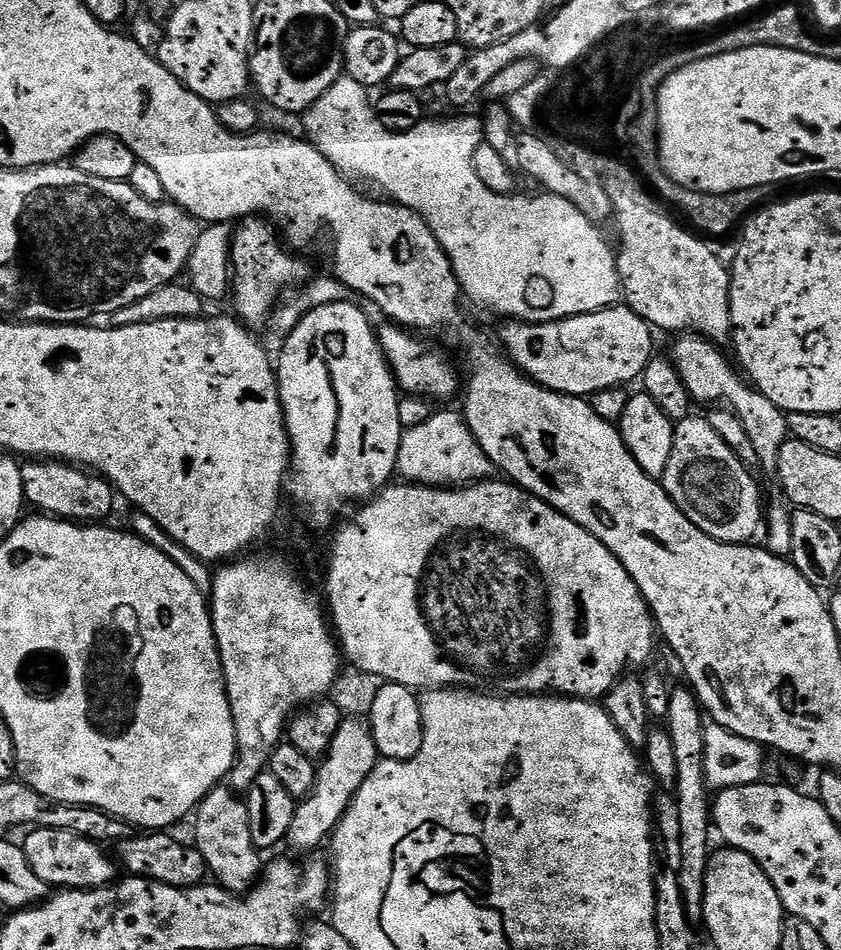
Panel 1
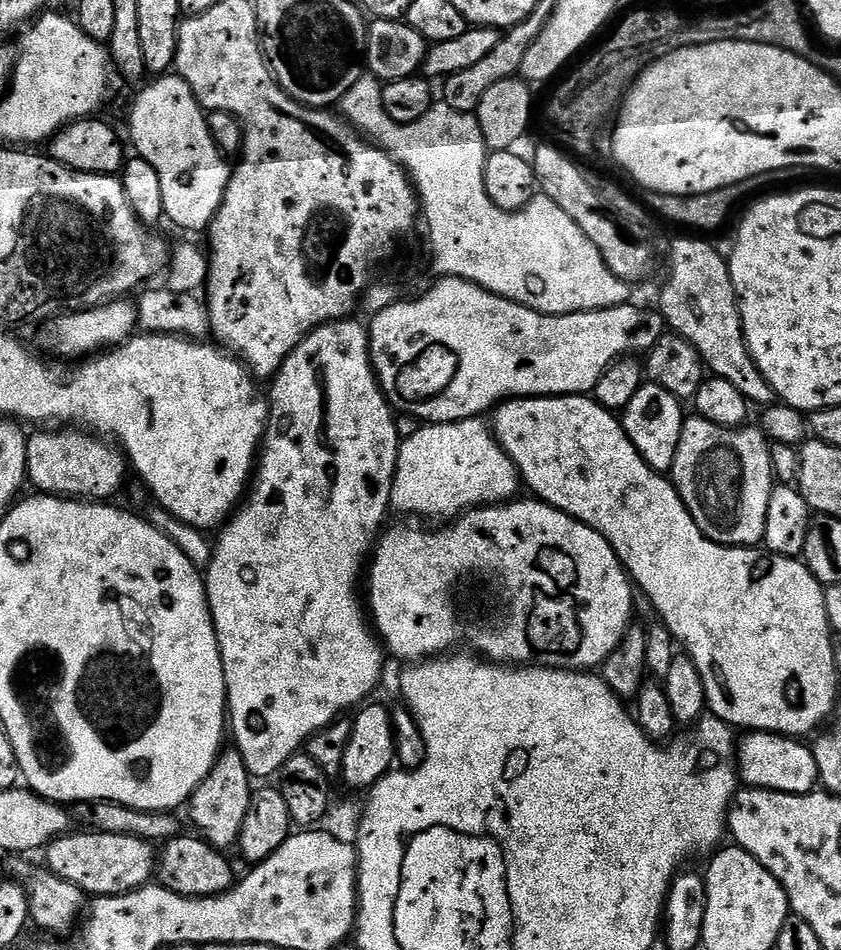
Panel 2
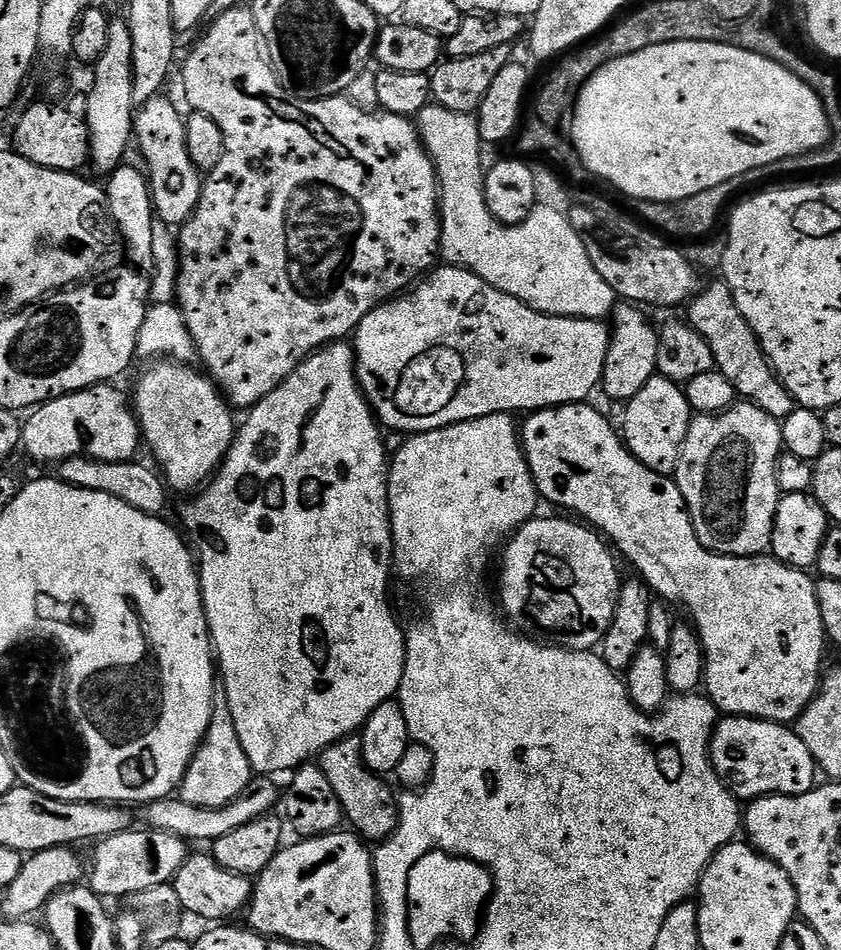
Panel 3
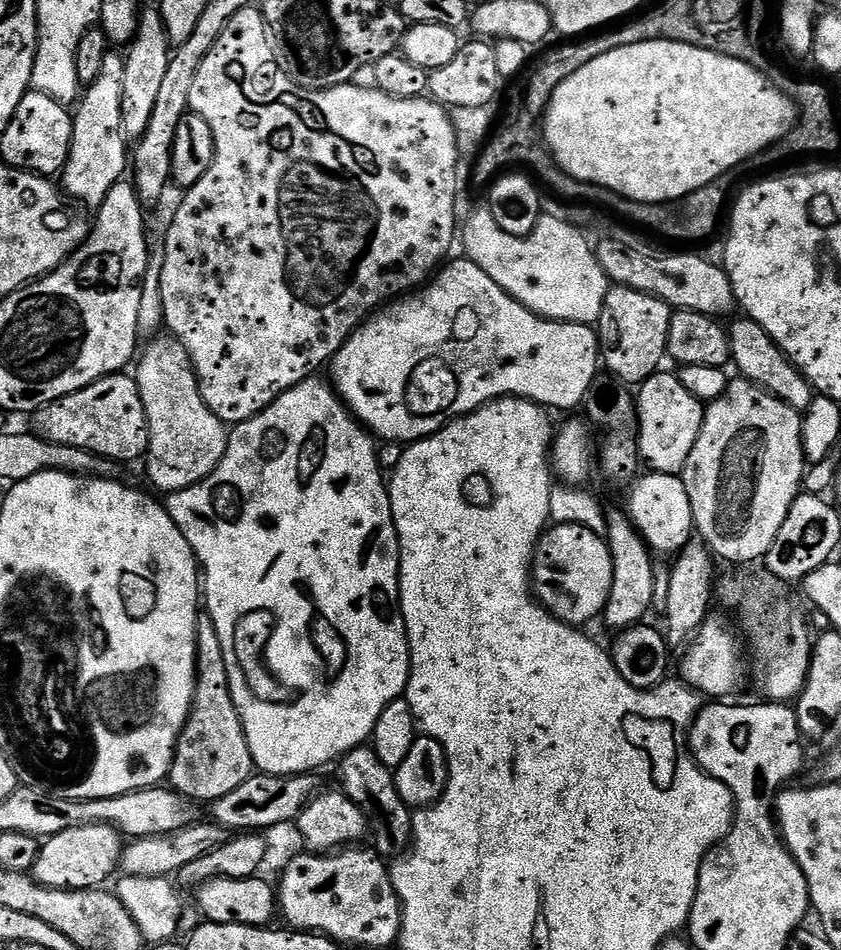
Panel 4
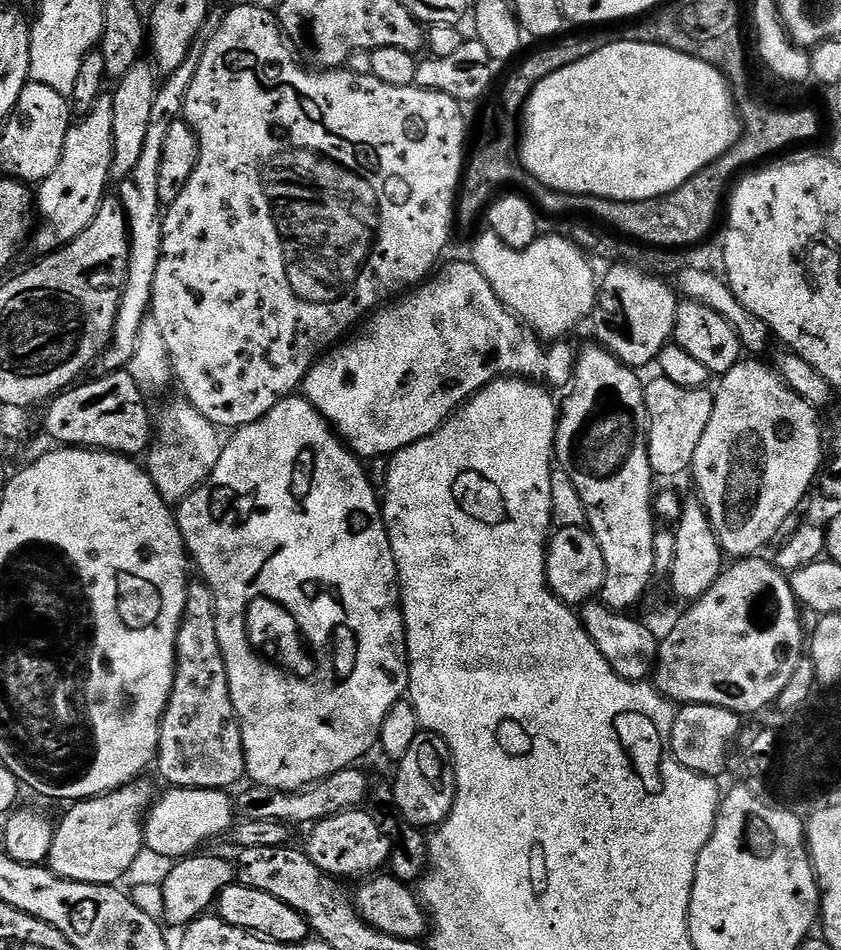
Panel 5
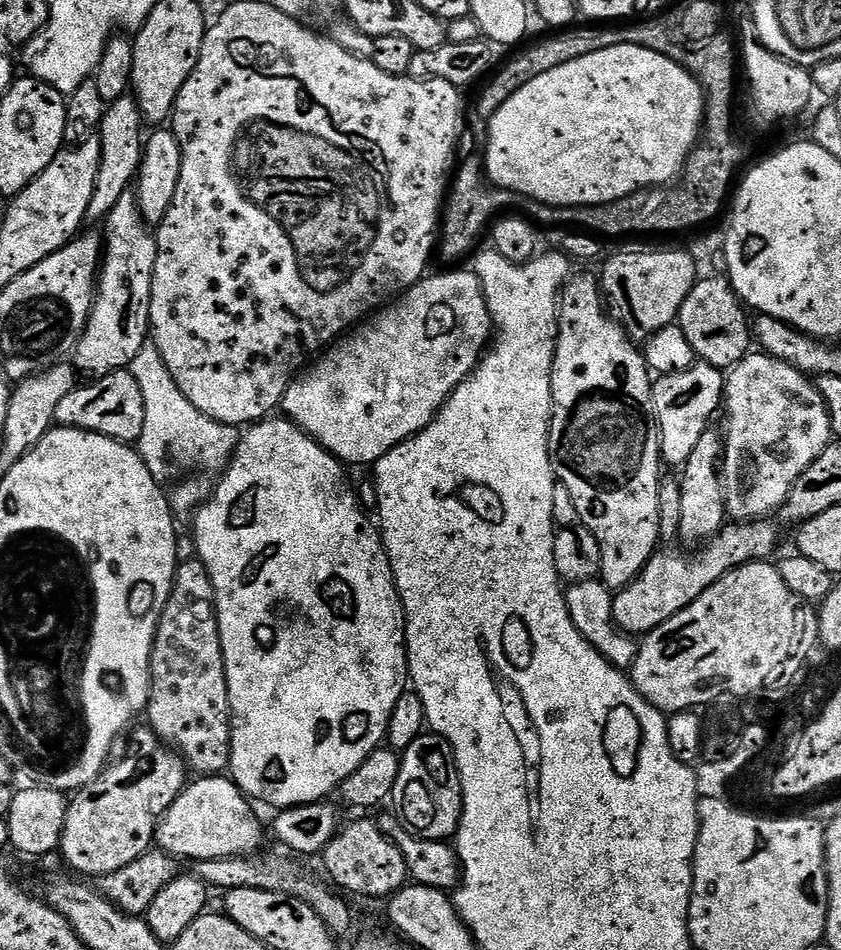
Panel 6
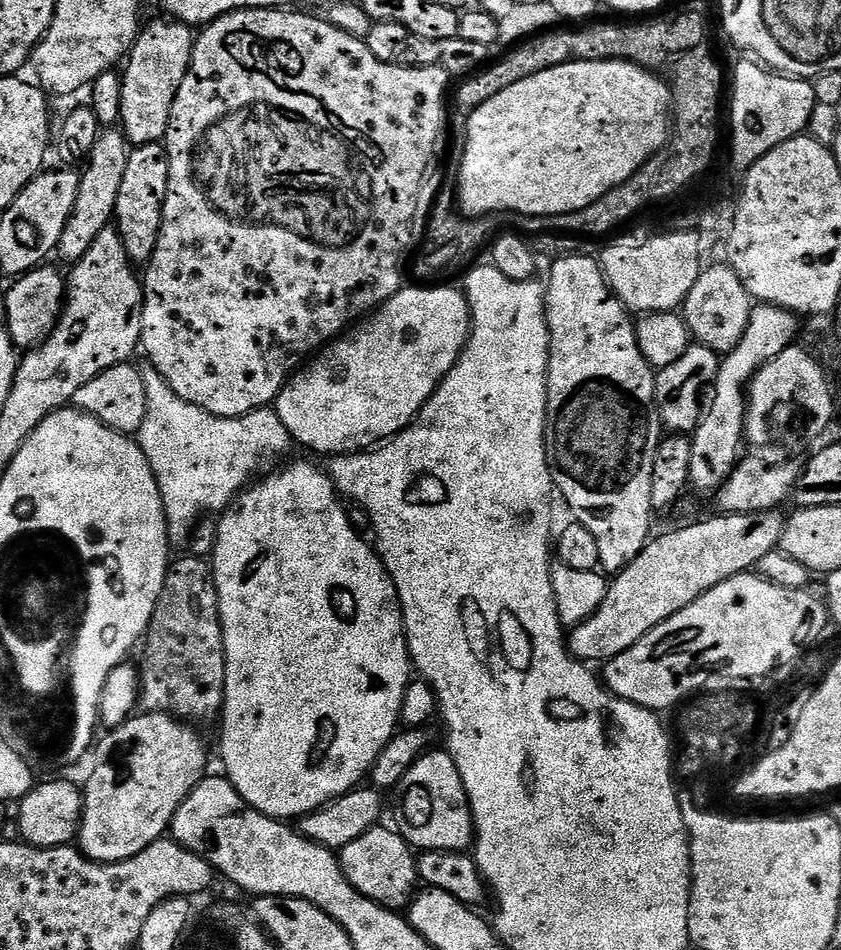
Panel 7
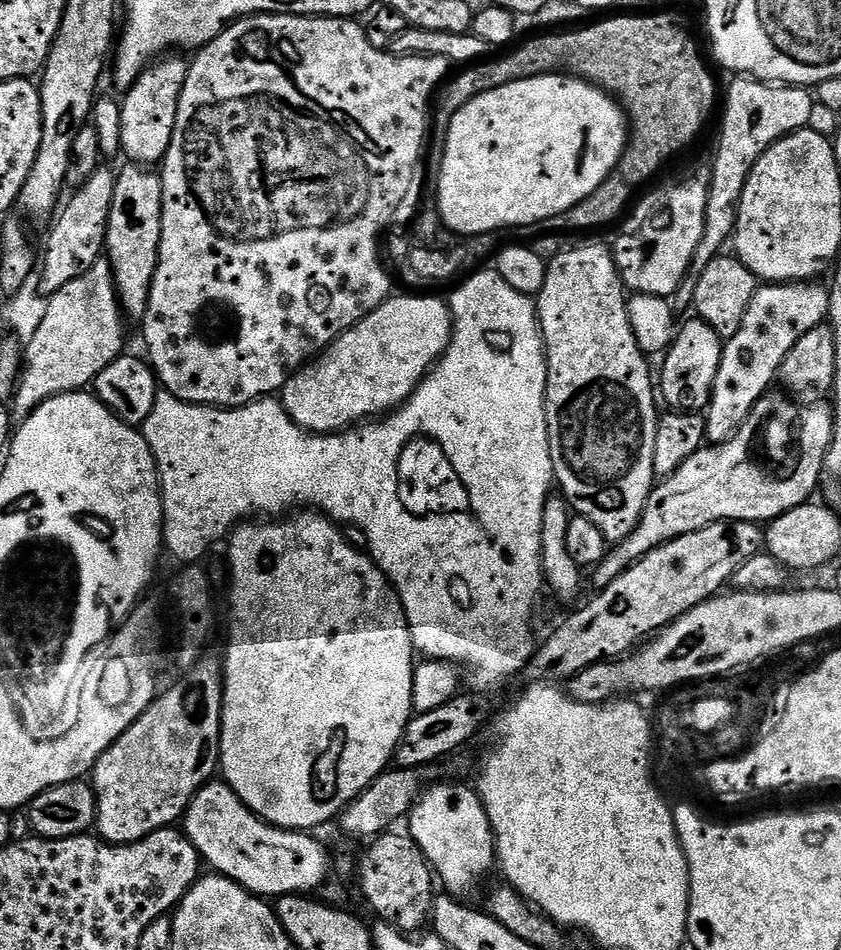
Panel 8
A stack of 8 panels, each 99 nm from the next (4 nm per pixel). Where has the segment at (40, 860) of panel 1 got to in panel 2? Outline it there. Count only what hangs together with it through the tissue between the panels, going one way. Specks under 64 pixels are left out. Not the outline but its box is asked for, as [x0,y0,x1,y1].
[46,831,158,898]

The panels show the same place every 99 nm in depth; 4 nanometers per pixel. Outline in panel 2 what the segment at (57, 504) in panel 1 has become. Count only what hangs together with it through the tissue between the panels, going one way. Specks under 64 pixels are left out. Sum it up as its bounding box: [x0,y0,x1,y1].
[27,430,130,502]

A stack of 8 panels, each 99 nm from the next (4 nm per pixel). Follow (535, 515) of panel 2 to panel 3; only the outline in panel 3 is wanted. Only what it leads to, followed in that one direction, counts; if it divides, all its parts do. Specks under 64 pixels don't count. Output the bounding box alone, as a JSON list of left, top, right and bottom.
[499,519,622,652]

